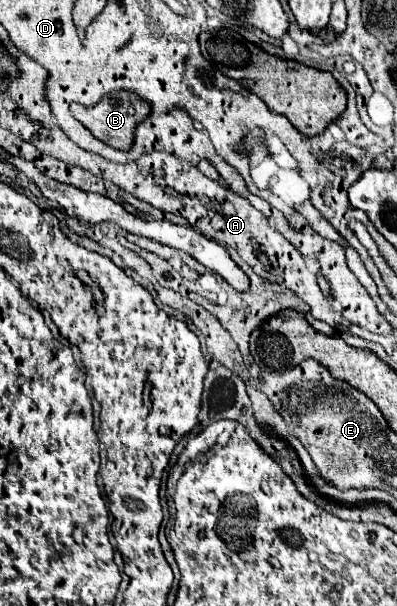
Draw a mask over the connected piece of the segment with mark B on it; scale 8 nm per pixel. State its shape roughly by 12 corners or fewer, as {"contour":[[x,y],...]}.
{"contour":[[114,92],[94,108],[70,104],[98,140],[130,150],[146,102]]}

